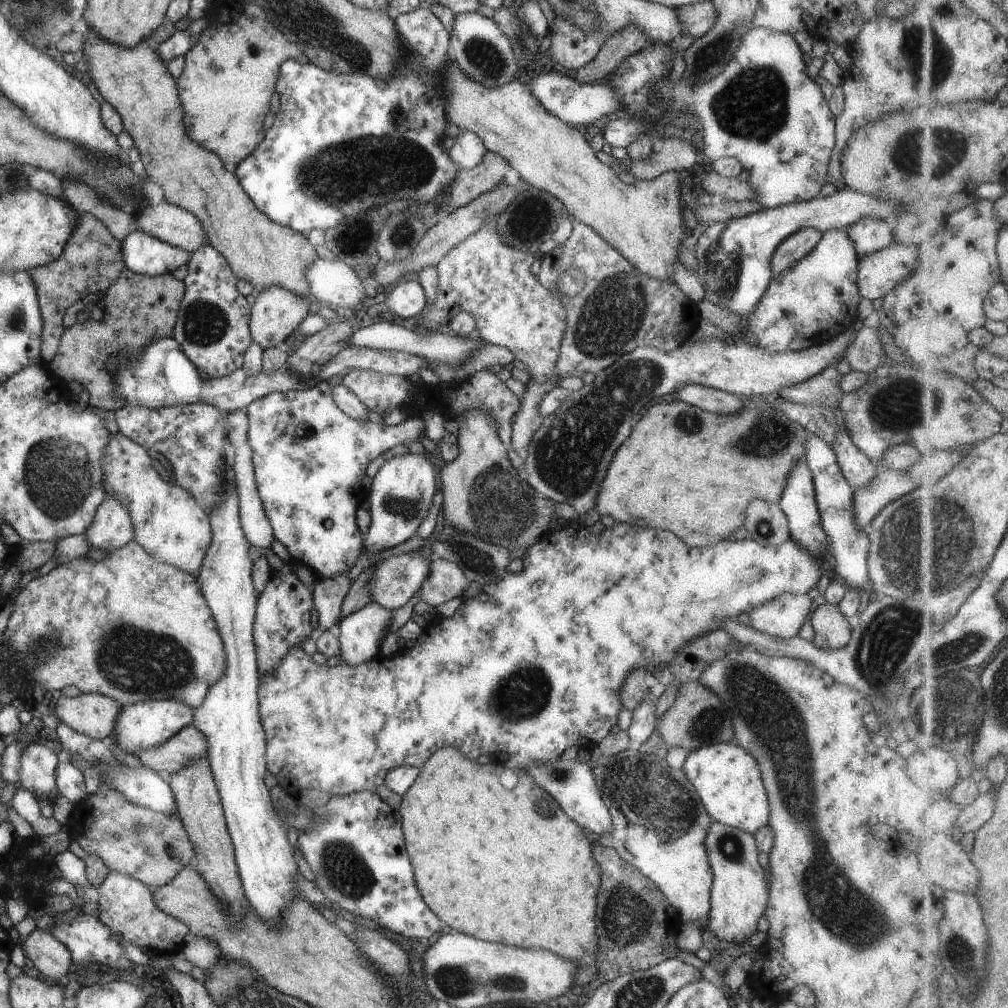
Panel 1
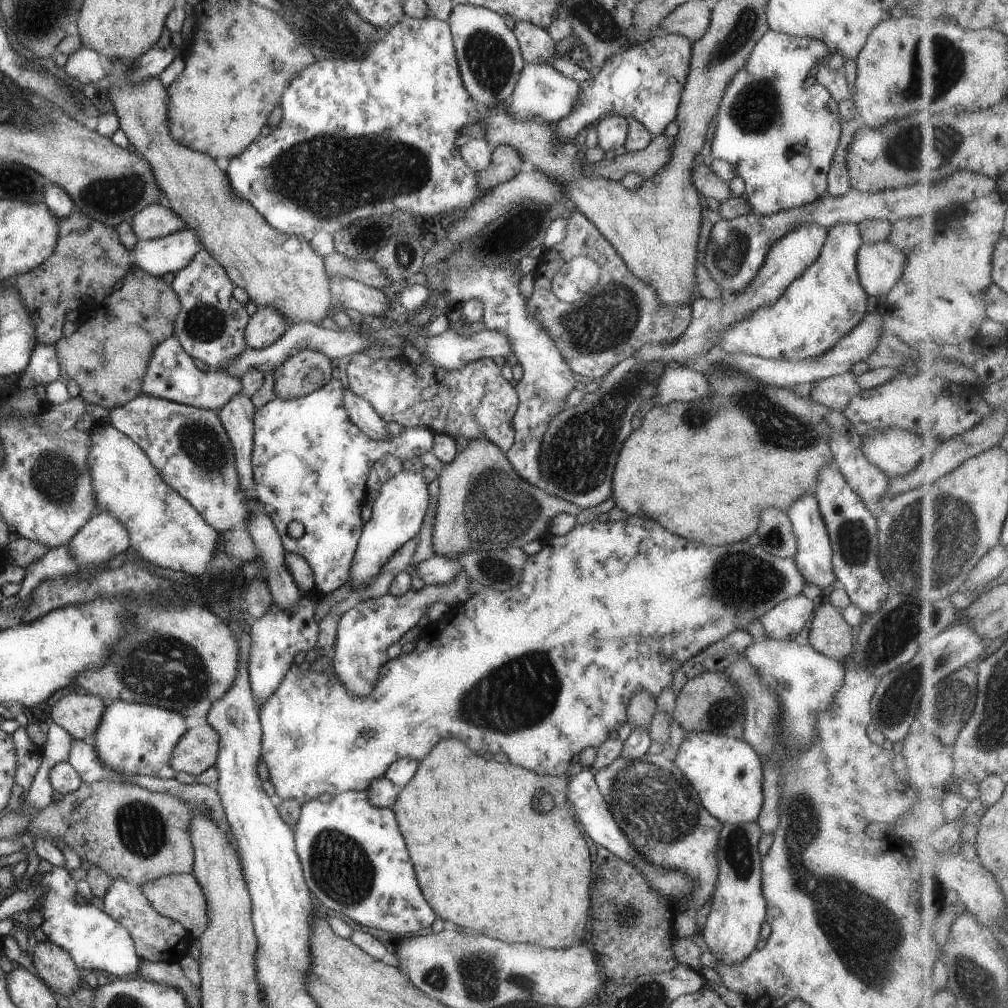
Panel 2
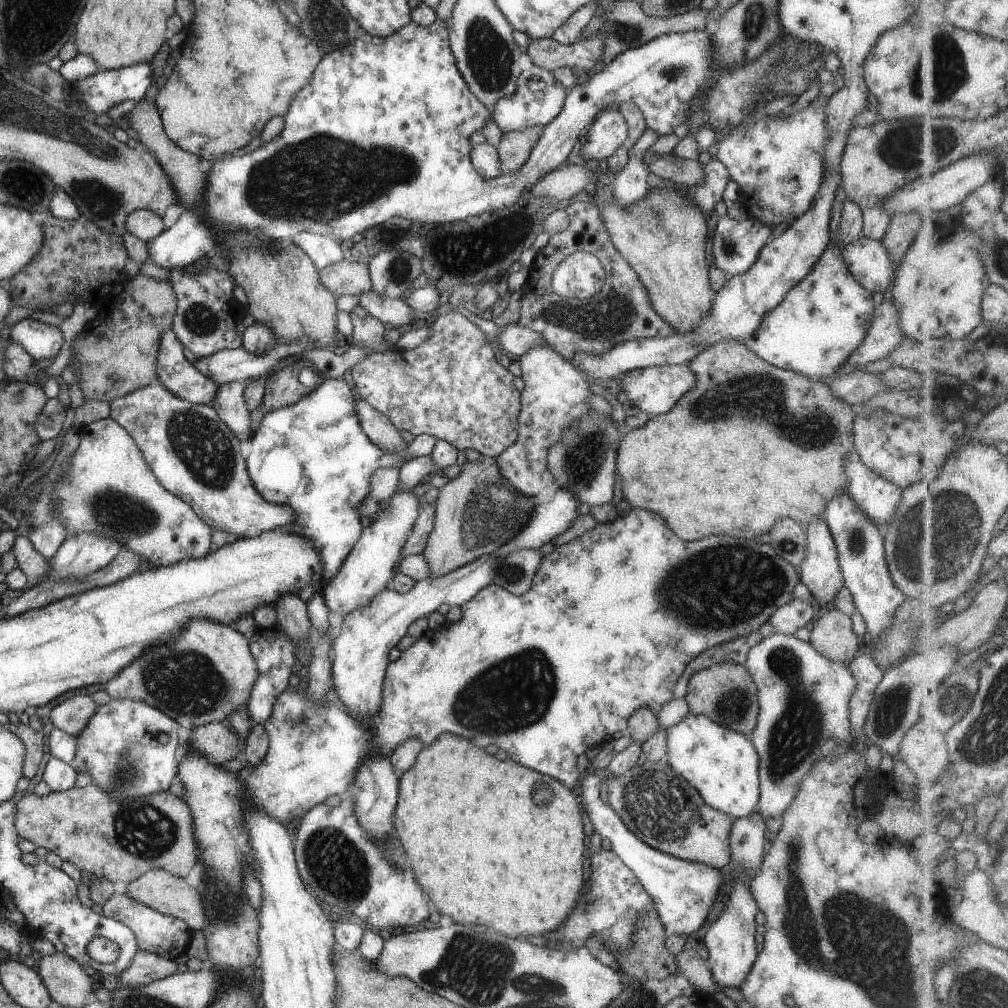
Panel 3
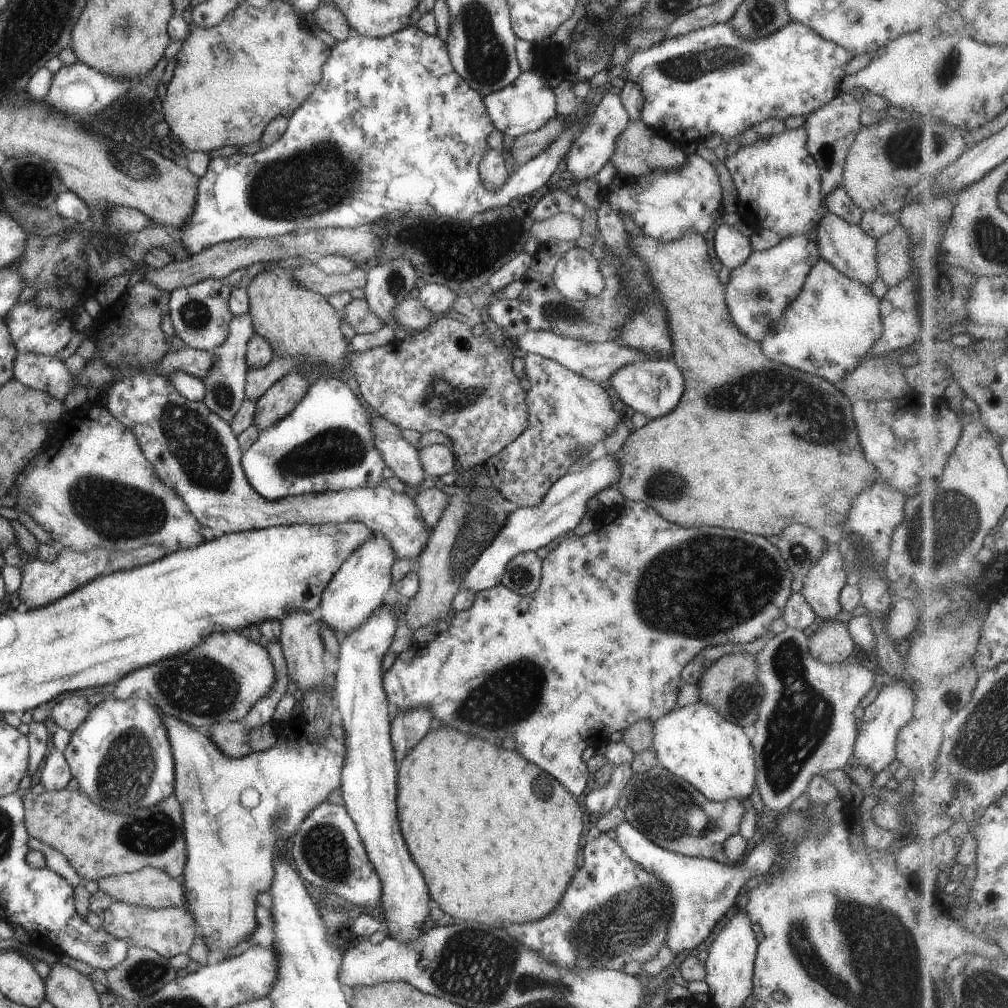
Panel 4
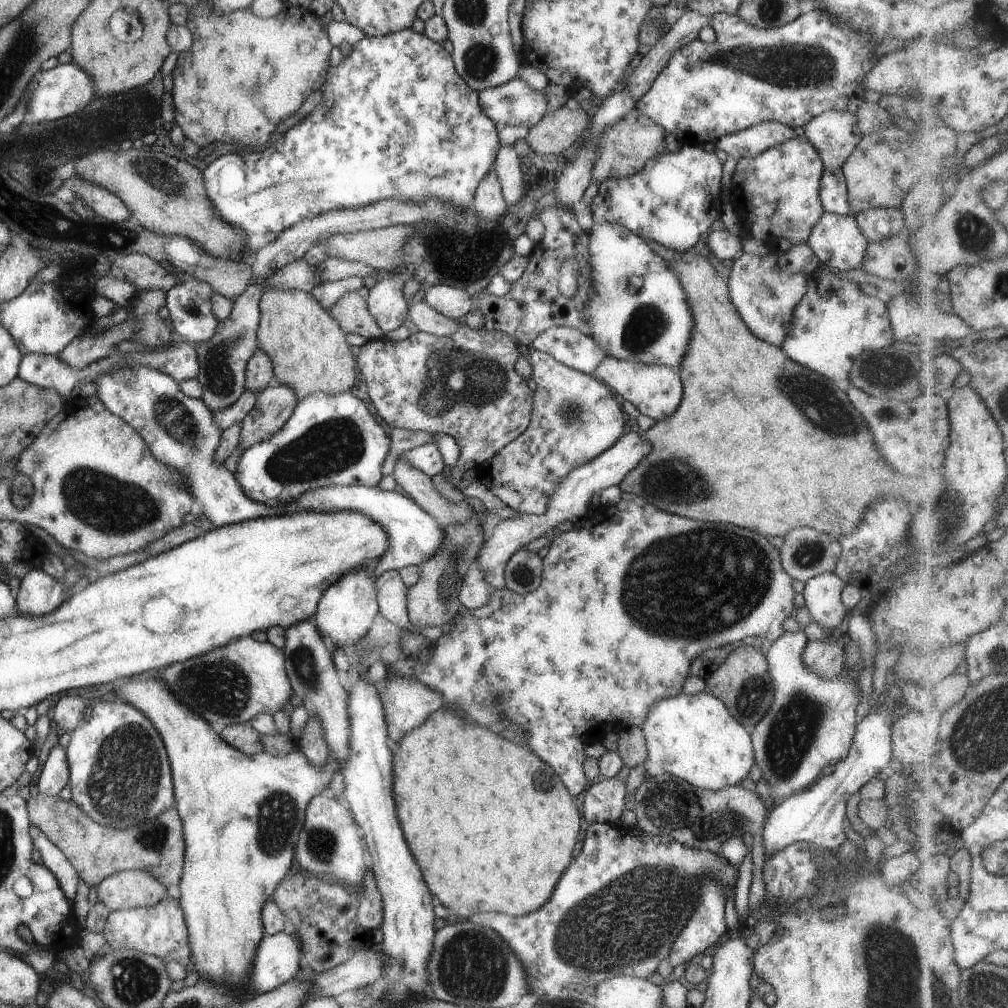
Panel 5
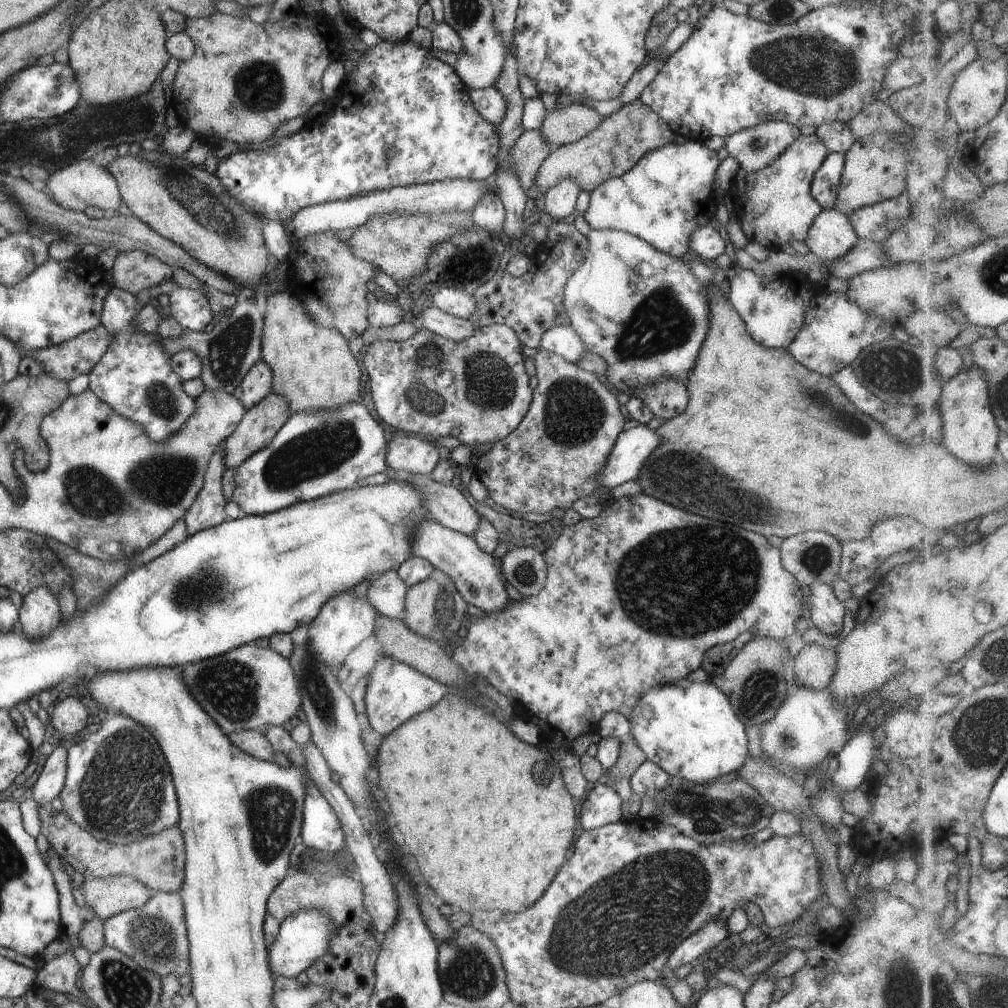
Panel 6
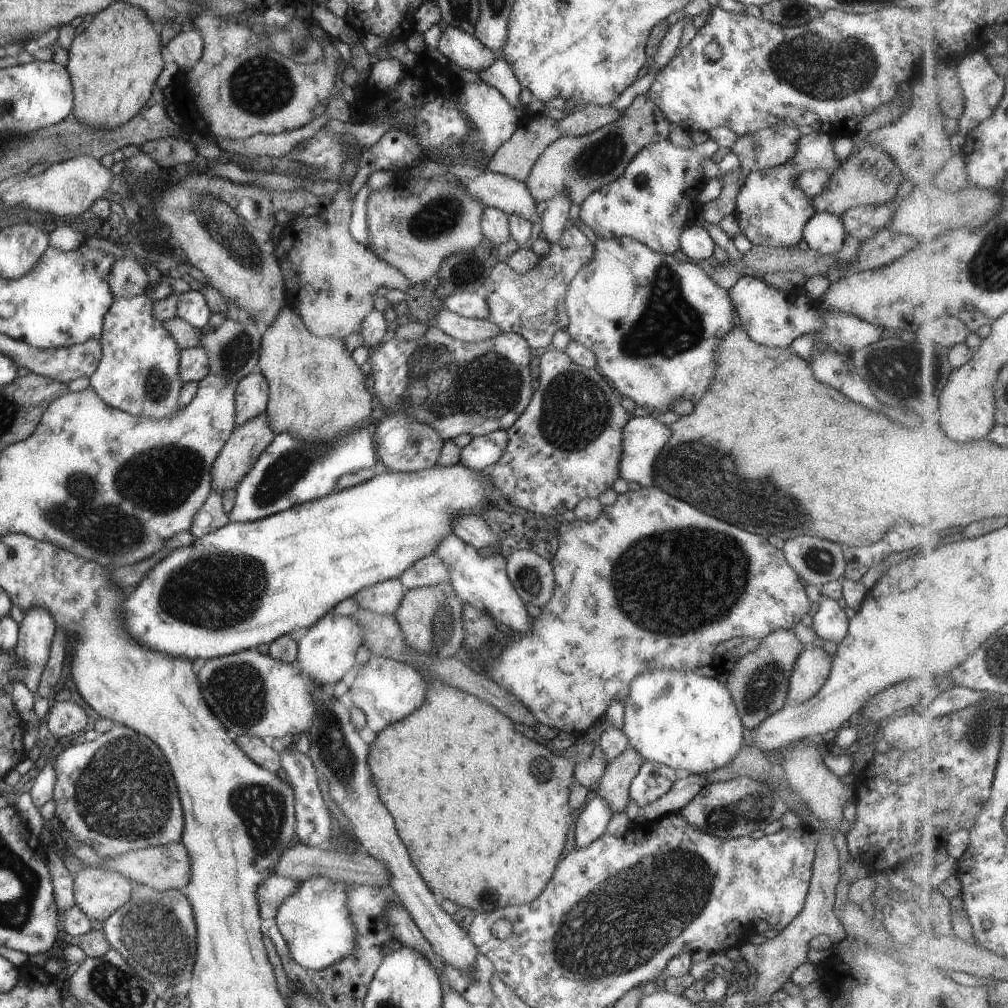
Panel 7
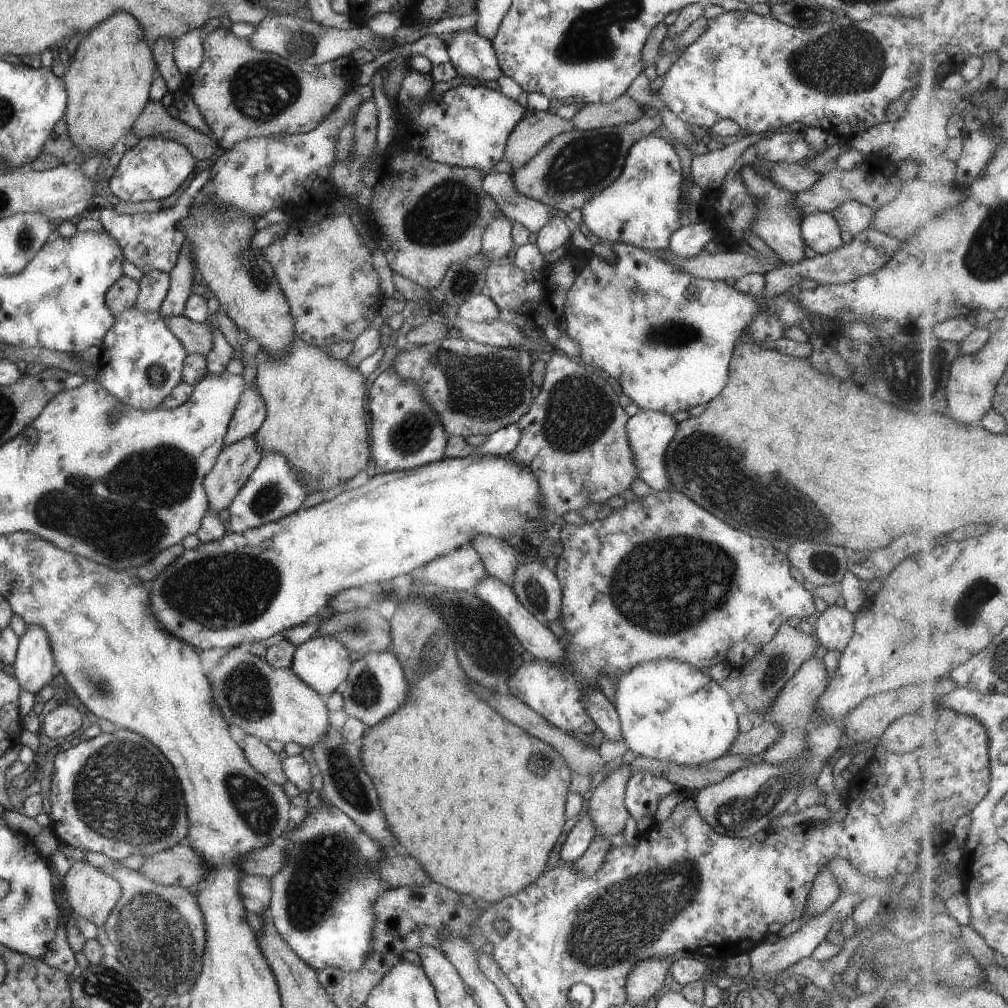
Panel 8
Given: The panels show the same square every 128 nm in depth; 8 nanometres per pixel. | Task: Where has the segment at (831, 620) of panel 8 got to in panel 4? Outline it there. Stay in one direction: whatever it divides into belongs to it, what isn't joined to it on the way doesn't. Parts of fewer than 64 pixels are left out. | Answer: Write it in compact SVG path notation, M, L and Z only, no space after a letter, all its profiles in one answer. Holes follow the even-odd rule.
M825 537L823 544L823 554L801 578L803 588L800 591L818 621L832 620L839 614L838 595L846 585L845 566L837 544L828 542Z

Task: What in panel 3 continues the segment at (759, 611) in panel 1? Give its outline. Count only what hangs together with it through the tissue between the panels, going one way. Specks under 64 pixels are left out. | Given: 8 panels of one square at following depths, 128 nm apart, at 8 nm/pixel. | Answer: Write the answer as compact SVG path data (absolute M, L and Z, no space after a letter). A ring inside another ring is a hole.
M791 598L777 608L766 621L776 629L777 633L792 635L799 628L810 626L813 607L812 602Z

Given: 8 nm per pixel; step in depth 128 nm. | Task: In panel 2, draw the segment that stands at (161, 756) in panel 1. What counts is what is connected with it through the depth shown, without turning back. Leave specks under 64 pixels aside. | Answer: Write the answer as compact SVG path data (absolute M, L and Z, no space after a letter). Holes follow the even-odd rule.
M209 724L189 728L175 742L167 766L171 766L175 773L199 775L213 767L217 757L217 742L217 732Z

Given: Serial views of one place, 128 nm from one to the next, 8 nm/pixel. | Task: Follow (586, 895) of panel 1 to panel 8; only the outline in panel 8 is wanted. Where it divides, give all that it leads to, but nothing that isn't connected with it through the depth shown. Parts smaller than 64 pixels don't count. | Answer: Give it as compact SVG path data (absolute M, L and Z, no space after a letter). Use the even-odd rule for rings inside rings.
M411 596L405 602L401 600L397 603L395 612L391 616L390 624L389 653L399 660L403 668L408 683L407 694L405 694L405 700L403 700L401 706L397 710L393 710L393 714L389 714L387 718L377 722L375 726L365 727L363 735L358 741L361 747L361 762L363 762L365 773L369 776L375 788L381 810L385 814L385 820L389 818L389 828L391 828L393 836L397 838L397 842L403 846L404 854L410 858L415 858L419 862L419 866L423 868L423 872L427 874L430 881L451 890L455 894L470 896L474 901L477 899L484 900L488 905L511 897L513 894L525 890L527 886L531 886L541 876L541 873L545 871L545 866L547 866L547 856L551 854L553 844L557 842L557 837L563 833L562 829L566 820L564 810L571 781L571 768L557 750L530 736L525 730L513 726L511 722L503 722L501 716L497 716L483 700L477 700L479 696L470 688L467 688L470 681L458 665L455 656L456 651L453 650L453 642L455 642L453 632L449 632L447 624L441 618L439 608L431 604L429 596L425 596L425 598L413 598ZM459 846L461 846L463 852L471 852L471 854L475 854L473 850L483 852L483 856L479 856L479 860L477 860L477 856L475 858L471 856L471 862L467 862L465 856L463 856L461 874L459 874Z

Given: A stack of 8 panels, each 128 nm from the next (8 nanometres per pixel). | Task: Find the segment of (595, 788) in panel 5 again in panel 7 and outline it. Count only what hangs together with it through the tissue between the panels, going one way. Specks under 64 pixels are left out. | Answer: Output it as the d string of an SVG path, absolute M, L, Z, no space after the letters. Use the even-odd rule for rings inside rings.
M590 796L574 822L574 849L585 848L599 838L612 815L604 799Z

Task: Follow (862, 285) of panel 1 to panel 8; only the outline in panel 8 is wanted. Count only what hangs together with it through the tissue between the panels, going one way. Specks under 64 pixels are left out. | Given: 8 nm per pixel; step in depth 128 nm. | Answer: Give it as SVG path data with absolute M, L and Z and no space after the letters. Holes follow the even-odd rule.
M815 212L801 219L800 234L806 250L821 255L842 246L840 229L829 212Z

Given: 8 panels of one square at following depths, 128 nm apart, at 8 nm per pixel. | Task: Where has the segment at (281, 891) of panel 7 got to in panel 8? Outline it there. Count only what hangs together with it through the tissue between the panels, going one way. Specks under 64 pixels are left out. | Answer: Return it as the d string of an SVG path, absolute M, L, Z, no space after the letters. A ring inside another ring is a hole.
M247 875L241 878L237 892L245 910L261 917L271 902L271 880L266 877Z

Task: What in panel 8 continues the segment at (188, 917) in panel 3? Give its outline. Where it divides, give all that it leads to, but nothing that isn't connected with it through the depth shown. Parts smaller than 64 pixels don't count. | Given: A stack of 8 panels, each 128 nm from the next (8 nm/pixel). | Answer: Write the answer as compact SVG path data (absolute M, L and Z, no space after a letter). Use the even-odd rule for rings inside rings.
M74 861L63 878L67 902L76 917L101 927L121 896L121 886L107 872L84 861Z

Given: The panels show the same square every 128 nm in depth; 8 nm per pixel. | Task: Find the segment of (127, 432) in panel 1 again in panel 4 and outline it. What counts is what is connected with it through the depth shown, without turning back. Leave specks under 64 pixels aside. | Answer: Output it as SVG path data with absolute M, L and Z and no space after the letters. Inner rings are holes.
M133 374L129 378L121 378L109 386L105 391L107 401L106 410L130 434L133 434L143 457L150 463L156 476L173 490L201 527L209 527L215 537L223 534L259 530L273 526L295 526L307 524L319 526L323 523L361 522L376 535L385 536L393 548L393 556L397 558L416 559L427 543L428 530L425 530L417 508L413 506L412 497L404 493L390 490L385 484L375 487L353 488L353 490L339 490L325 494L301 494L299 496L285 496L277 502L261 498L247 482L241 469L241 450L237 443L237 435L233 434L230 425L224 422L201 402L191 402L182 398L169 384L167 377L157 374Z

